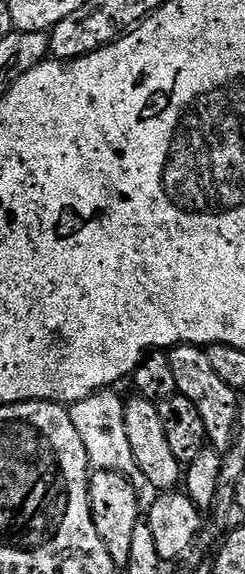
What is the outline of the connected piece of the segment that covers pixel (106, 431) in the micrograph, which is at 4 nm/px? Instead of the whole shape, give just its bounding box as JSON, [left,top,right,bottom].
[74,392,157,504]

